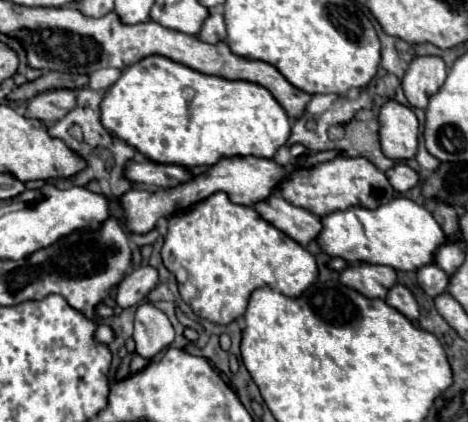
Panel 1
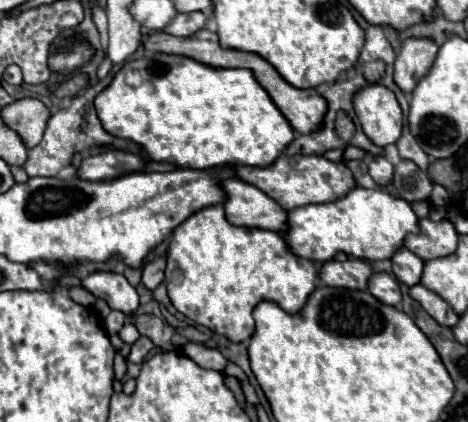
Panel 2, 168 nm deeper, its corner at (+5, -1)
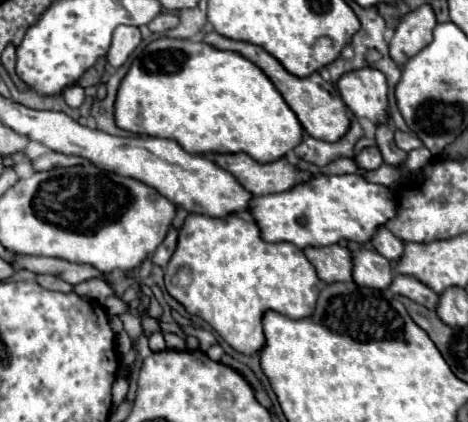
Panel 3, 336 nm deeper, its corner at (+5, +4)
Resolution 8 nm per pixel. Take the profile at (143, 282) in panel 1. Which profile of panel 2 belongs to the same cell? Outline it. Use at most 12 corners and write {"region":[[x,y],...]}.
{"region":[[165,258],[147,262],[141,284],[155,290],[163,282]]}

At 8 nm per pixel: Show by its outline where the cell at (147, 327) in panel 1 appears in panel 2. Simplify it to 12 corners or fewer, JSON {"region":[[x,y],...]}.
{"region":[[95,272],[83,286],[123,314],[135,314],[139,294],[121,274]]}

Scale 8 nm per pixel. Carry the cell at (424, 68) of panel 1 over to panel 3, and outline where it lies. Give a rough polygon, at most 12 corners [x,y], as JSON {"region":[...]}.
{"region":[[429,3],[409,11],[389,41],[403,65],[433,39],[435,11]]}

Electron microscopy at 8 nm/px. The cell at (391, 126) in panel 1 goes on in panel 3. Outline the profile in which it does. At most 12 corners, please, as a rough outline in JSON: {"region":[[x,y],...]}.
{"region":[[379,69],[349,71],[337,89],[355,117],[387,121]]}

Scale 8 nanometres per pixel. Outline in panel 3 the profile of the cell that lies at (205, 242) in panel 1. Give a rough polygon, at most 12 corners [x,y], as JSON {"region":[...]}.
{"region":[[189,215],[167,293],[235,351],[305,319],[325,283],[237,215]]}

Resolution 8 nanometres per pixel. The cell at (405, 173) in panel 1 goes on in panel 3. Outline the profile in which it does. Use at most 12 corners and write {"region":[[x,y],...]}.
{"region":[[365,147],[355,163],[367,171],[381,167],[381,151]]}

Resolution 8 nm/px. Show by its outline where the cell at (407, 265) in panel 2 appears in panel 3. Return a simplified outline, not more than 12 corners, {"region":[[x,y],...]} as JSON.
{"region":[[385,225],[371,243],[389,261],[403,255],[403,243]]}

